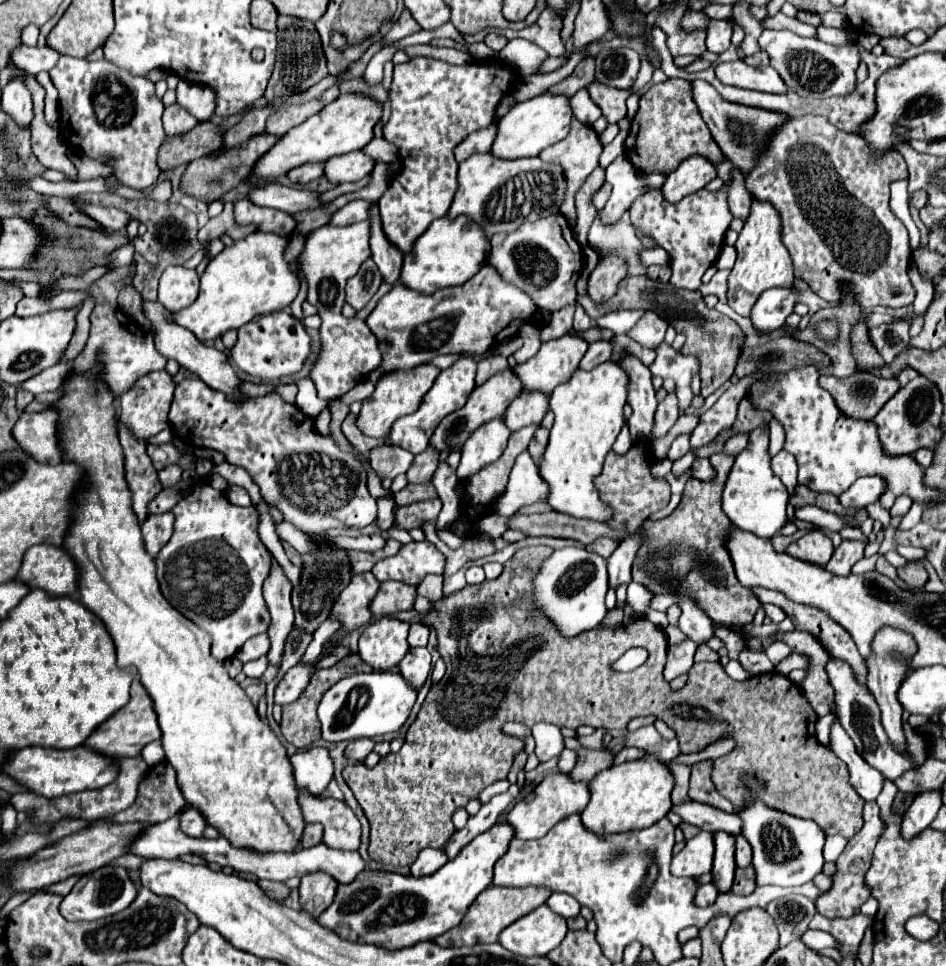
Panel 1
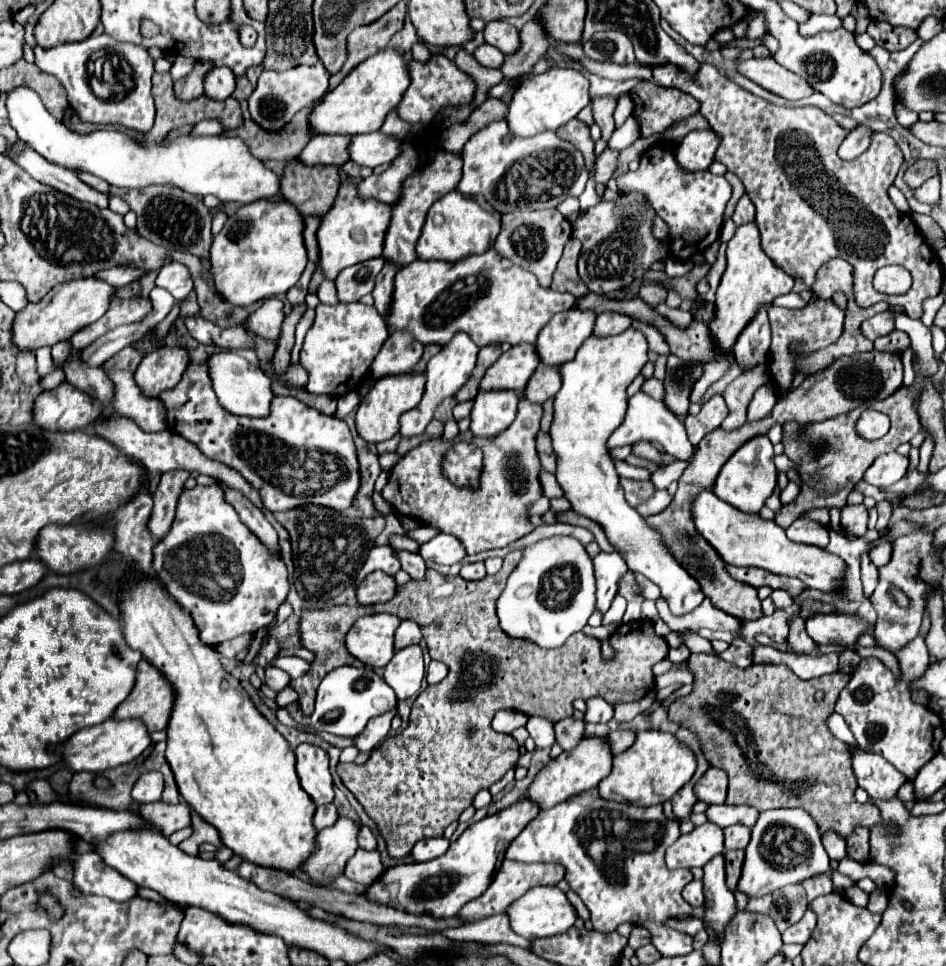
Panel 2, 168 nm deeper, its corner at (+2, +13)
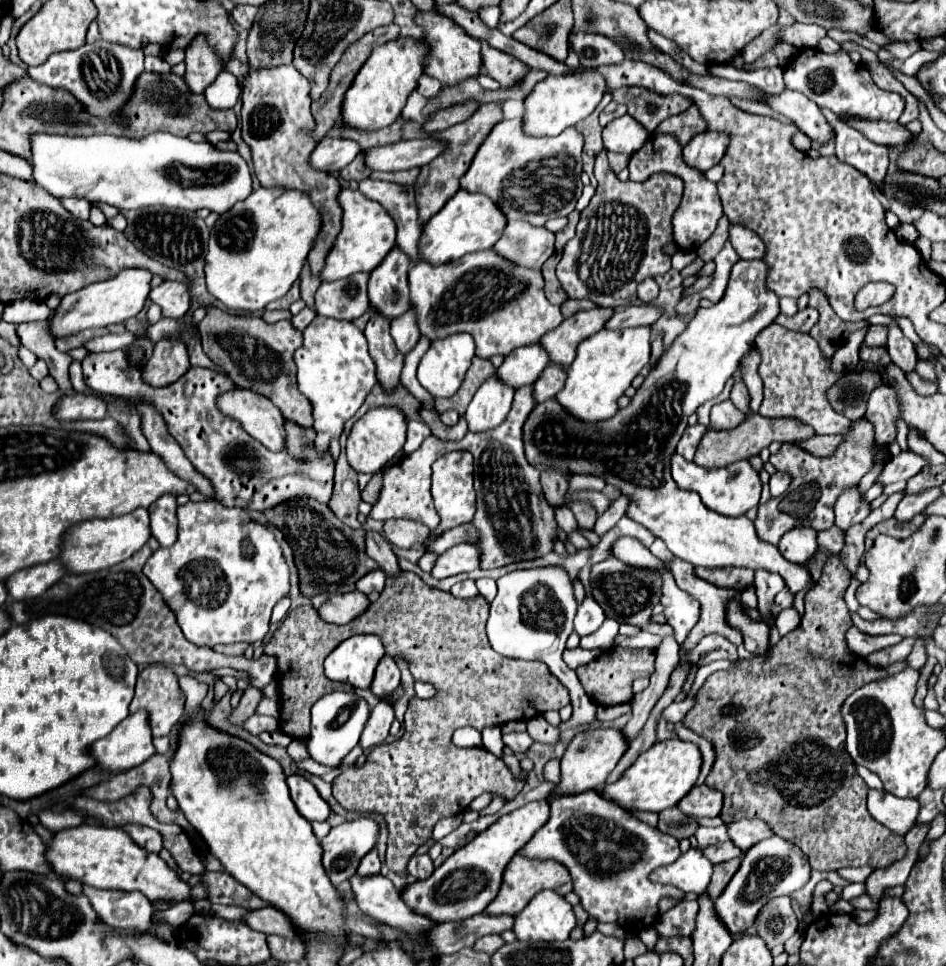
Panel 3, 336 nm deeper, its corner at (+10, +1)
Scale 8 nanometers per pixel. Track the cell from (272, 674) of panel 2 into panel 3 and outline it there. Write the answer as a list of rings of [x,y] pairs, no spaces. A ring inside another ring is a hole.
[[[249,686],[249,688],[245,690],[245,694],[243,694],[243,698],[241,698],[241,702],[239,702],[239,706],[233,710],[231,722],[241,724],[241,722],[247,720],[249,716],[253,716],[255,710],[257,710],[257,706],[259,706],[259,702],[261,702],[261,698],[263,698],[263,692],[257,690],[255,686]]]

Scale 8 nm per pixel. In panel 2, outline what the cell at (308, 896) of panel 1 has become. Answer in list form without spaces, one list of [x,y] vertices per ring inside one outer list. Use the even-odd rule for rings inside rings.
[[[339,818],[333,826],[323,828],[317,836],[319,850],[305,862],[303,872],[315,882],[331,884],[343,874],[347,860],[359,848],[357,834],[359,822],[349,818]]]

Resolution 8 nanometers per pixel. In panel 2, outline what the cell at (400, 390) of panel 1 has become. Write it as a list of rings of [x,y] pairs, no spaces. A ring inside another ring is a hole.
[[[411,374],[411,376],[385,376],[381,378],[371,392],[361,400],[357,408],[357,432],[369,444],[379,444],[395,434],[399,434],[399,418],[407,410],[413,410],[425,392],[425,374]]]

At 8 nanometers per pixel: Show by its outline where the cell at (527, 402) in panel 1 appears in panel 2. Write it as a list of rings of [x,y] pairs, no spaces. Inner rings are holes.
[[[539,364],[539,368],[535,370],[535,374],[527,382],[525,398],[529,398],[531,402],[537,402],[537,404],[543,404],[547,398],[555,396],[559,388],[561,388],[559,366]]]

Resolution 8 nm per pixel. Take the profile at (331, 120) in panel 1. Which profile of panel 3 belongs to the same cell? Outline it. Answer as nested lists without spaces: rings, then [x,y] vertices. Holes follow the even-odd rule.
[[[397,38],[391,40],[383,46],[377,46],[369,60],[361,66],[359,74],[355,76],[351,88],[347,90],[343,98],[343,108],[341,108],[341,118],[347,128],[357,128],[357,130],[381,130],[393,124],[405,102],[407,96],[415,90],[419,76],[423,74],[423,58],[427,54],[427,46],[423,42],[415,42],[411,38]]]

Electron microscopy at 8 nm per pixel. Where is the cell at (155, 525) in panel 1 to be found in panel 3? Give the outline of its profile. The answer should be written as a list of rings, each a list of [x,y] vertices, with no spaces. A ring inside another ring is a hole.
[[[163,494],[153,506],[149,506],[151,534],[161,546],[171,546],[177,540],[177,516],[175,516],[175,496]]]

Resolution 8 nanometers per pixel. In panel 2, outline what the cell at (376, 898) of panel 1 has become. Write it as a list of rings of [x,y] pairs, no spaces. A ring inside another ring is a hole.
[[[523,798],[513,806],[471,824],[455,842],[451,842],[445,856],[423,864],[399,864],[387,868],[385,878],[375,882],[367,890],[367,896],[377,898],[379,902],[389,902],[391,906],[399,906],[399,910],[409,910],[413,914],[437,914],[437,918],[449,918],[489,888],[505,858],[505,850],[537,814],[539,806]]]

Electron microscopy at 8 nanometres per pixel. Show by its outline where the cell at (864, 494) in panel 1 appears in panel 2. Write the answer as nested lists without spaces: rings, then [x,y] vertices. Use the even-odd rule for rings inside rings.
[[[889,452],[889,454],[879,456],[869,466],[863,480],[873,486],[879,486],[879,488],[889,488],[891,484],[901,480],[907,474],[907,470],[909,470],[909,458],[901,456],[897,452]]]

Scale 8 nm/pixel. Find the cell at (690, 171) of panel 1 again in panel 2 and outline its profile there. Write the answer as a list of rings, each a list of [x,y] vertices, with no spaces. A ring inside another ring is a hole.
[[[693,130],[689,132],[683,142],[677,146],[677,162],[687,172],[705,170],[711,166],[717,146],[719,134],[713,130]]]

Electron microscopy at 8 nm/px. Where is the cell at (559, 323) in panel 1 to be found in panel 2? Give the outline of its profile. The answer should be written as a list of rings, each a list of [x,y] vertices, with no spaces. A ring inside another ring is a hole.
[[[489,248],[485,254],[471,254],[457,262],[415,260],[401,268],[395,274],[393,314],[389,314],[389,326],[397,330],[409,330],[423,344],[447,344],[459,330],[467,332],[477,346],[503,342],[509,342],[511,346],[521,342],[535,344],[539,330],[553,318],[553,314],[569,310],[573,304],[573,294],[561,294],[553,292],[551,288],[543,288],[533,272],[523,270],[521,266],[501,256],[495,248]]]

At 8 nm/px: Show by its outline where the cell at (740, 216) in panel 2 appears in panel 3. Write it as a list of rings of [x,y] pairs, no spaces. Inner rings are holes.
[[[731,224],[729,226],[729,240],[731,240],[735,252],[743,260],[761,258],[763,252],[765,252],[765,246],[763,246],[761,238],[753,230],[749,230],[749,228],[741,226],[741,224]]]

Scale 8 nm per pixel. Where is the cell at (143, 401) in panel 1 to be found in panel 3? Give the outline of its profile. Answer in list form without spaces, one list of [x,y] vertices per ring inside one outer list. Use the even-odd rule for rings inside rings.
[[[161,340],[155,344],[153,356],[141,370],[141,378],[145,384],[159,388],[177,382],[189,370],[189,356],[181,342]]]

